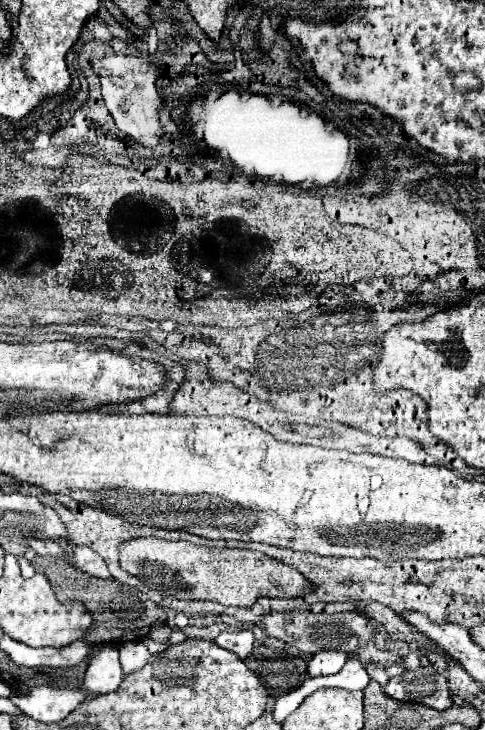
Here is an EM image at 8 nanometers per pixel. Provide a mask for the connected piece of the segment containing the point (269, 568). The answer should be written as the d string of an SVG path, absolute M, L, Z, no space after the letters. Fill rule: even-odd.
M155 536L133 538L119 544L119 566L179 600L211 600L225 606L251 606L259 596L293 598L311 590L311 584L291 566L253 550L207 548L191 542L171 542Z

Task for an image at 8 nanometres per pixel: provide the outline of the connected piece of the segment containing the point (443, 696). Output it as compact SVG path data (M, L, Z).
M421 666L417 670L405 670L401 676L391 678L383 688L385 694L397 700L417 702L435 710L447 710L453 700L449 696L447 678L433 666Z

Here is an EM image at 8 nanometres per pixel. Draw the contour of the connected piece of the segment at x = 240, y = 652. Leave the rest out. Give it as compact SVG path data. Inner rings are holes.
M239 630L239 632L223 632L215 638L215 644L235 652L239 658L247 658L253 650L255 636L251 630Z

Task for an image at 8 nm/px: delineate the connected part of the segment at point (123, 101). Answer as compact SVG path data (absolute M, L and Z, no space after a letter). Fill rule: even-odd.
M117 52L97 60L93 64L93 70L101 80L103 100L117 128L143 146L157 146L159 136L163 132L157 118L157 110L161 108L161 96L155 88L157 66L151 64L147 58L137 58L137 56L127 56L123 52Z

